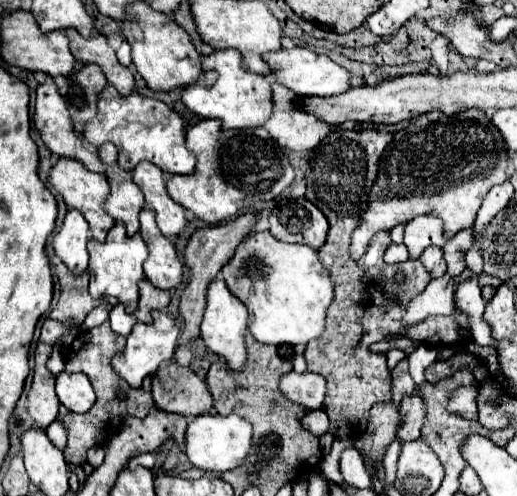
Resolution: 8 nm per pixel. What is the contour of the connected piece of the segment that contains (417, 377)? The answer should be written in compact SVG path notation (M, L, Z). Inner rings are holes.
M420 344L419 347L407 357L407 361L409 361L409 373L411 373L413 381L415 381L415 385L421 385L421 383L425 381L425 370L433 361L436 361L437 355L438 353L435 348Z

